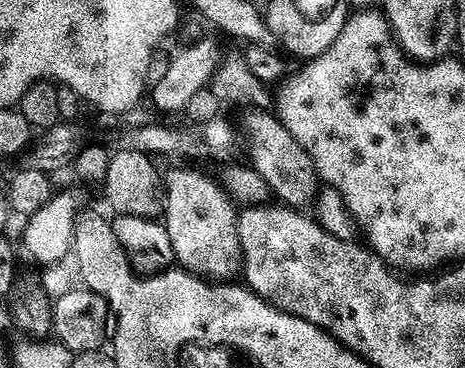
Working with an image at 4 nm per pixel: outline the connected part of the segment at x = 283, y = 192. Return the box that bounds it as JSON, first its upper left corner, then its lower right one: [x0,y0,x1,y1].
[241,108,319,208]

